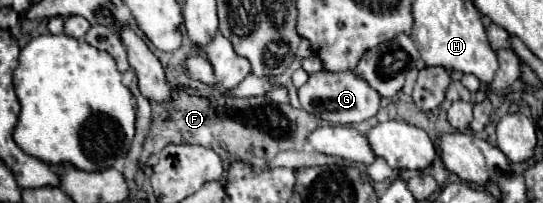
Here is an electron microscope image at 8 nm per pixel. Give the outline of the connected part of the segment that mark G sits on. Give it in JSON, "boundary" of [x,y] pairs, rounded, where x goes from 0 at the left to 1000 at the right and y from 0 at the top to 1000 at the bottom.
{"boundary":[[[586,350],[567,379],[567,399],[549,438],[549,488],[556,537],[567,557],[619,616],[645,616],[645,606],[667,606],[674,586],[685,586],[696,537],[703,468],[685,438],[667,379],[659,379],[652,350],[622,350],[622,360],[604,360],[604,350]]]}

